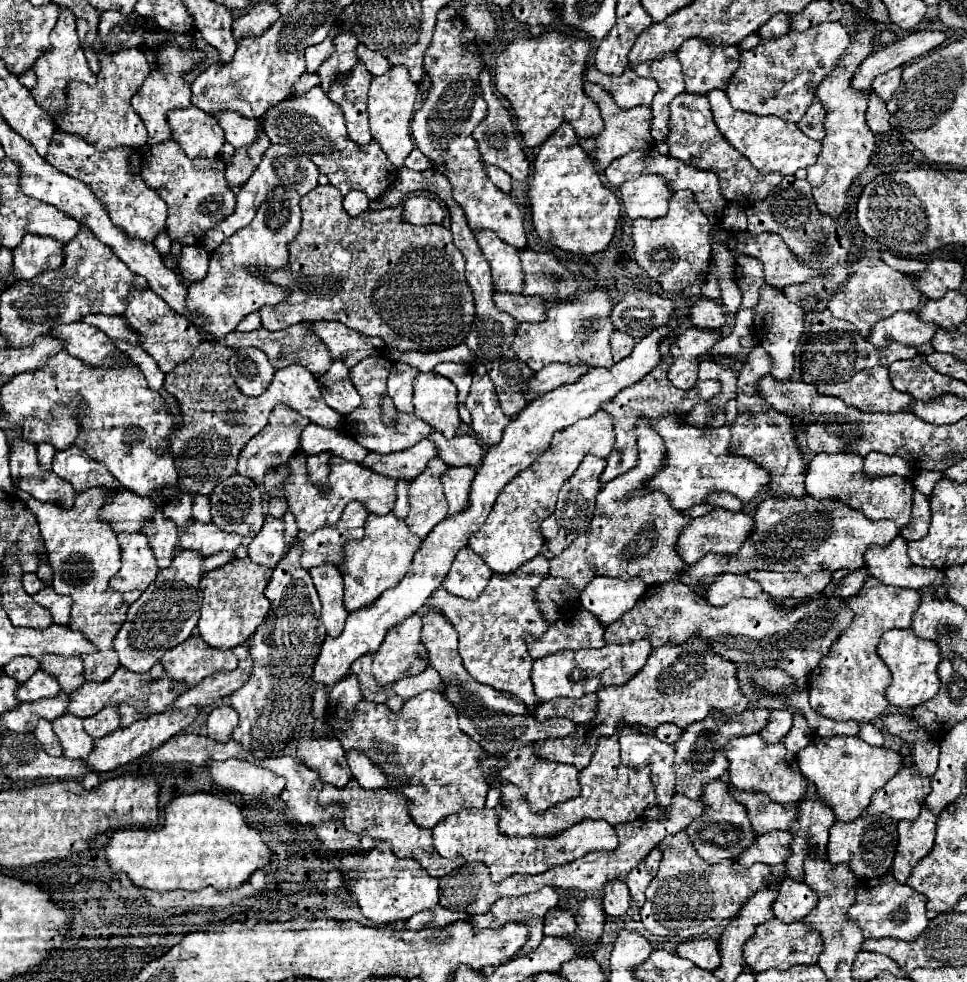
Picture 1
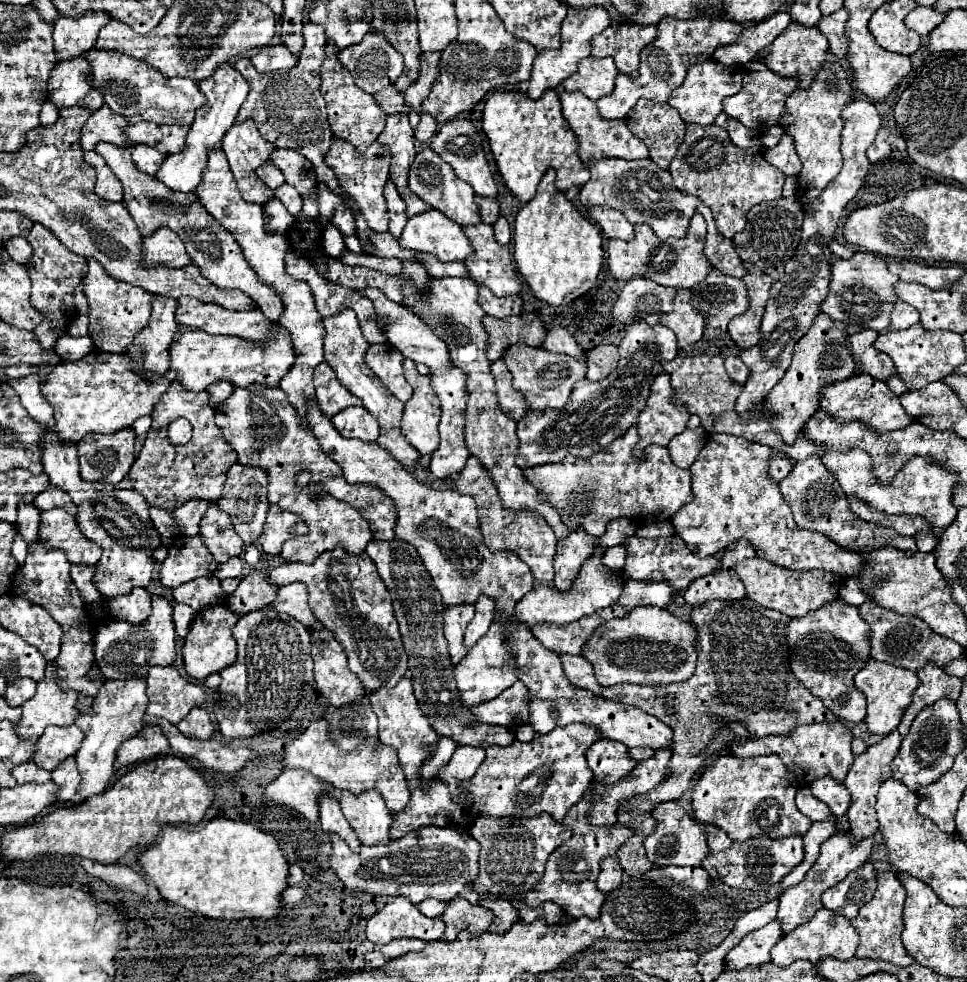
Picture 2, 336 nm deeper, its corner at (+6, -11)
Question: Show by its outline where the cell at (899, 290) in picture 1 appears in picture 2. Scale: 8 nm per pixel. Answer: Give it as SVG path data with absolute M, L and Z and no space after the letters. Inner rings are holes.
M858 252L850 260L838 260L832 264L830 292L820 306L820 312L828 314L836 322L858 322L862 328L882 332L890 326L890 312L896 302L896 282L898 278L888 272L884 258L868 252Z

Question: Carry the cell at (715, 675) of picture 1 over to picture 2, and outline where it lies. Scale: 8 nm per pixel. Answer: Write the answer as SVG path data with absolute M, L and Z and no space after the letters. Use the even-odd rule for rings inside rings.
M568 724L548 734L536 734L532 742L514 740L510 746L486 748L484 762L478 766L474 778L464 784L468 792L464 810L474 816L536 816L546 812L560 822L568 808L576 804L592 784L586 750L600 738L598 728L590 724Z

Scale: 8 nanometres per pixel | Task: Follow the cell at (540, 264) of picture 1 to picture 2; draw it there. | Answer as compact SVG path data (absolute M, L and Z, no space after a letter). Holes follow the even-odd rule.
M480 222L476 226L466 226L464 232L470 238L470 244L474 246L474 254L470 258L466 258L466 262L464 262L472 280L488 286L496 296L520 296L522 294L522 282L516 276L516 268L514 268L514 262L512 262L512 256L510 256L510 248L498 246L498 242L494 242L492 226Z

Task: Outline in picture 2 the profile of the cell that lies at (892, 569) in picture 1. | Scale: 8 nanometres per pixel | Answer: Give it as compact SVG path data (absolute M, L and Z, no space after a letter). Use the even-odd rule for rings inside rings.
M710 434L706 446L690 466L694 500L682 506L672 518L676 534L682 536L698 558L716 554L738 538L748 538L760 558L764 556L778 566L790 570L820 568L838 574L842 580L856 578L866 568L864 554L842 550L842 546L832 538L826 538L826 534L798 528L790 514L790 506L780 494L778 482L770 478L768 468L768 446L754 444L740 436Z

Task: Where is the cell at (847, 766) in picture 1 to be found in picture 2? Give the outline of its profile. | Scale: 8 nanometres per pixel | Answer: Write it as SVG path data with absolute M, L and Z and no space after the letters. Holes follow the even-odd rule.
M822 776L822 778L816 778L810 784L810 788L812 788L812 796L826 802L834 816L844 816L846 810L850 808L850 792L842 782L830 776Z

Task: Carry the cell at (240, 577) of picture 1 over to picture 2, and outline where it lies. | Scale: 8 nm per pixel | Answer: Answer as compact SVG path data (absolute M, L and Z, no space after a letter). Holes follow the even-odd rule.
M214 604L214 606L204 606L192 626L190 632L184 640L184 648L182 648L182 656L184 656L184 666L188 676L192 676L194 680L204 680L206 676L220 672L222 668L230 666L236 660L236 642L232 636L232 626L238 622L238 614L234 614L226 604Z

